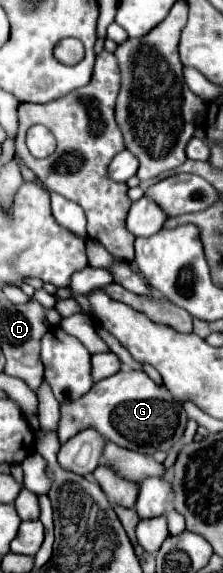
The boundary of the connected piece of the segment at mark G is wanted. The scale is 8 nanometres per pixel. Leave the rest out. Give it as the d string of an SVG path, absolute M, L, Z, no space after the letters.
M119 371L103 381L97 381L81 399L61 405L57 435L59 441L65 443L81 429L93 427L107 437L107 441L115 441L115 445L123 449L153 455L155 451L169 453L173 447L177 447L183 439L185 425L185 409L171 397L165 385L157 385L145 371Z

